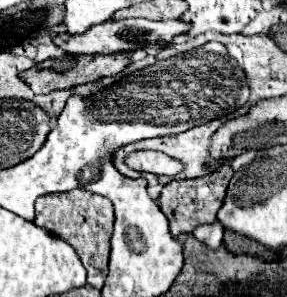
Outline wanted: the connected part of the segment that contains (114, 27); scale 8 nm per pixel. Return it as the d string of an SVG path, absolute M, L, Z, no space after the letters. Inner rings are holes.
M108 19L104 23L90 27L86 33L80 33L80 35L70 35L70 33L52 35L52 41L54 41L54 45L58 45L60 49L64 49L66 53L72 53L72 55L110 55L116 51L134 51L138 47L150 47L154 43L168 43L168 41L172 41L174 35L184 33L188 29L190 29L190 25L182 23L182 21L148 21L148 19L114 21L114 19ZM148 33L156 33L158 41L154 41L154 37L146 37Z

